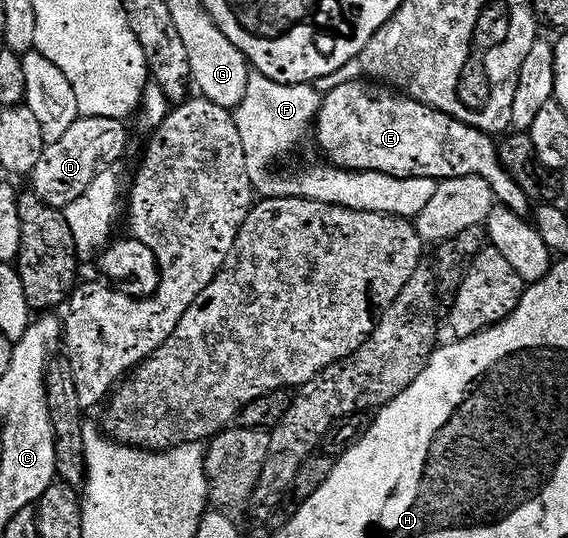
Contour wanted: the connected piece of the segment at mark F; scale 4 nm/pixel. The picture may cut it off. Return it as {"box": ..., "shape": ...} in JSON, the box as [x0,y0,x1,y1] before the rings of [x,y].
{"box":[233,72,438,219],"shape":[[[252,72],[247,78],[247,90],[241,103],[233,110],[241,144],[245,147],[245,163],[251,186],[256,194],[276,197],[308,197],[314,201],[333,203],[370,213],[394,213],[397,217],[414,219],[433,199],[438,181],[428,177],[390,177],[384,173],[364,173],[341,169],[322,163],[316,169],[307,169],[300,177],[274,177],[271,168],[278,157],[291,153],[312,132],[319,114],[321,93],[314,84],[282,85],[273,79]]]}

